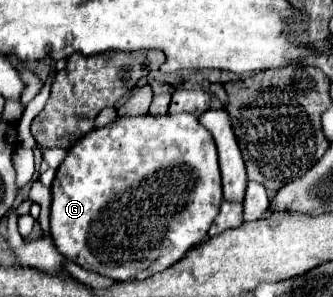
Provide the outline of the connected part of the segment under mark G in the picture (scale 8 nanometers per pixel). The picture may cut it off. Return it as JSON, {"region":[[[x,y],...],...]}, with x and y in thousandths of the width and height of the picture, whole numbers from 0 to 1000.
{"region":[[[535,380],[535,387],[426,387],[426,394],[354,394],[342,414],[282,434],[252,455],[210,508],[192,549],[168,576],[168,603],[156,616],[156,704],[150,704],[150,791],[162,805],[168,838],[204,865],[210,879],[234,886],[258,912],[300,919],[312,933],[336,933],[342,946],[402,946],[438,939],[462,919],[505,906],[511,892],[535,886],[571,838],[619,805],[631,758],[643,751],[655,704],[667,690],[667,616],[655,576],[655,522],[649,488],[625,434],[601,421],[577,380]]]}

